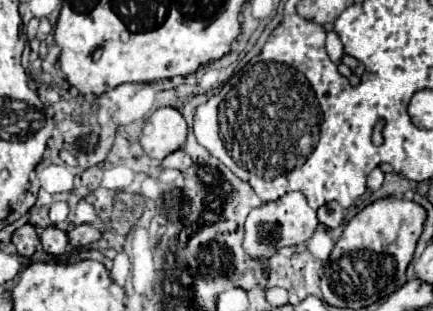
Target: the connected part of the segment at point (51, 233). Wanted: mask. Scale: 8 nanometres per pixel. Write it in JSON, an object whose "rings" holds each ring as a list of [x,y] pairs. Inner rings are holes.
{"rings":[[[45,228],[43,234],[41,234],[41,246],[47,254],[53,254],[53,256],[59,256],[65,252],[67,248],[67,234],[59,228]]]}

